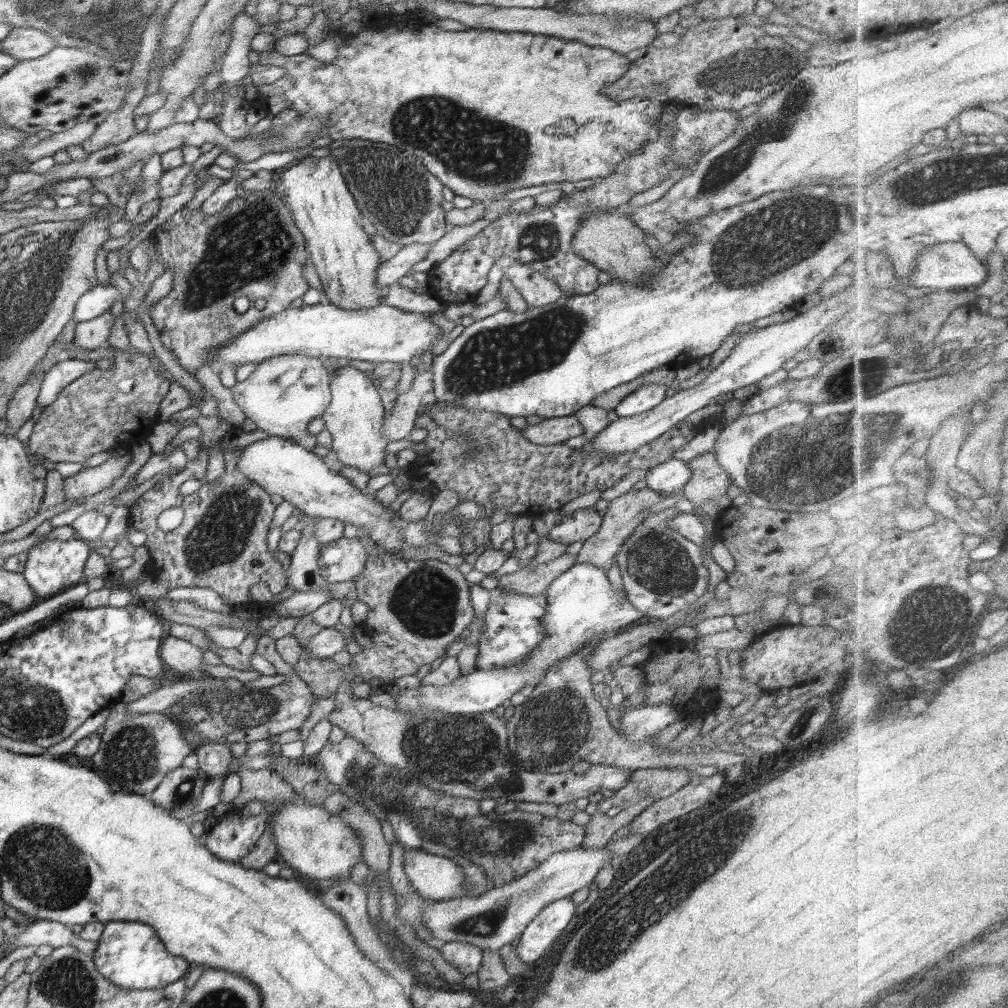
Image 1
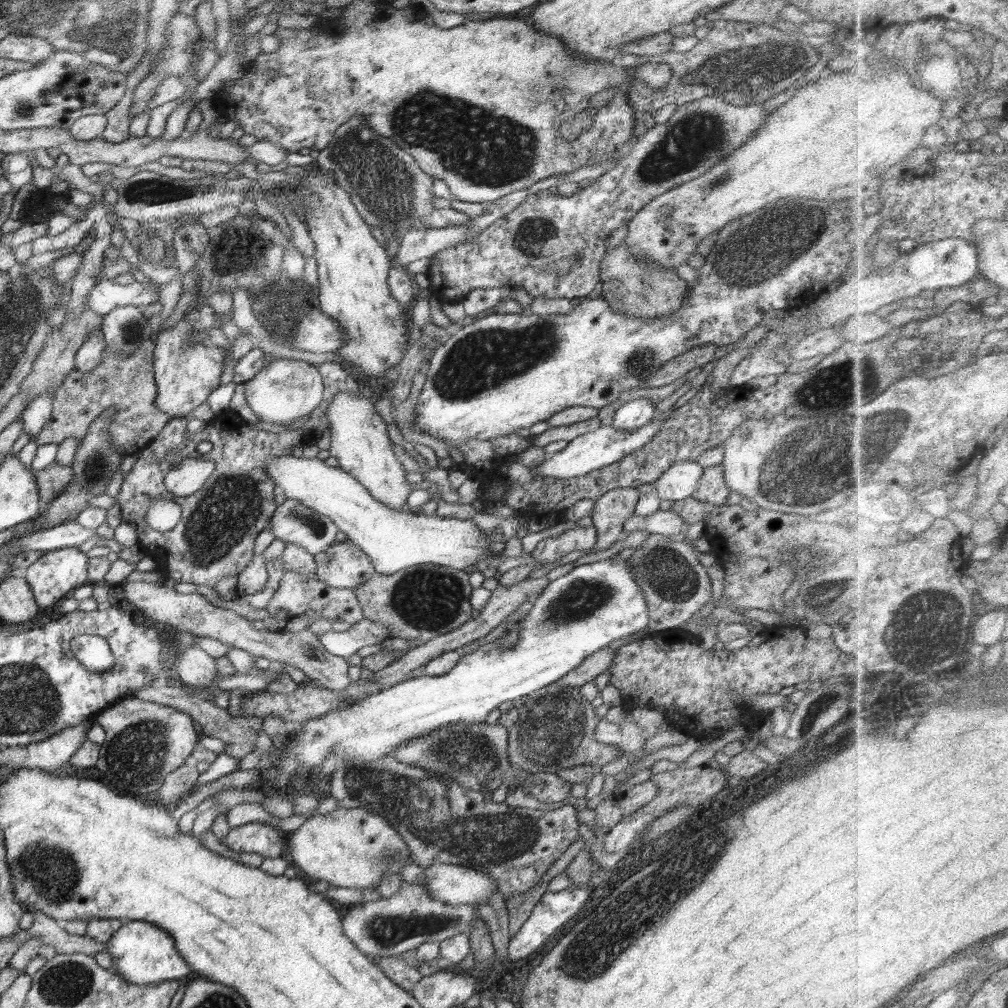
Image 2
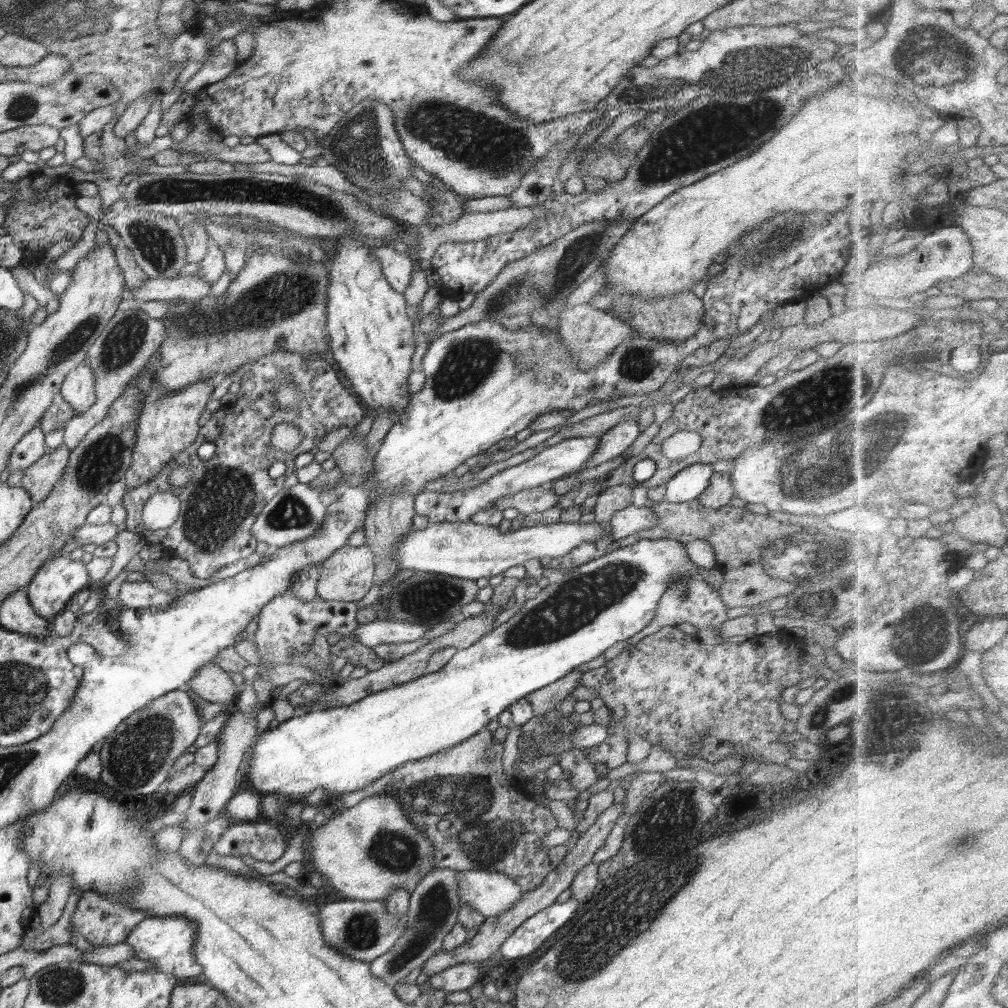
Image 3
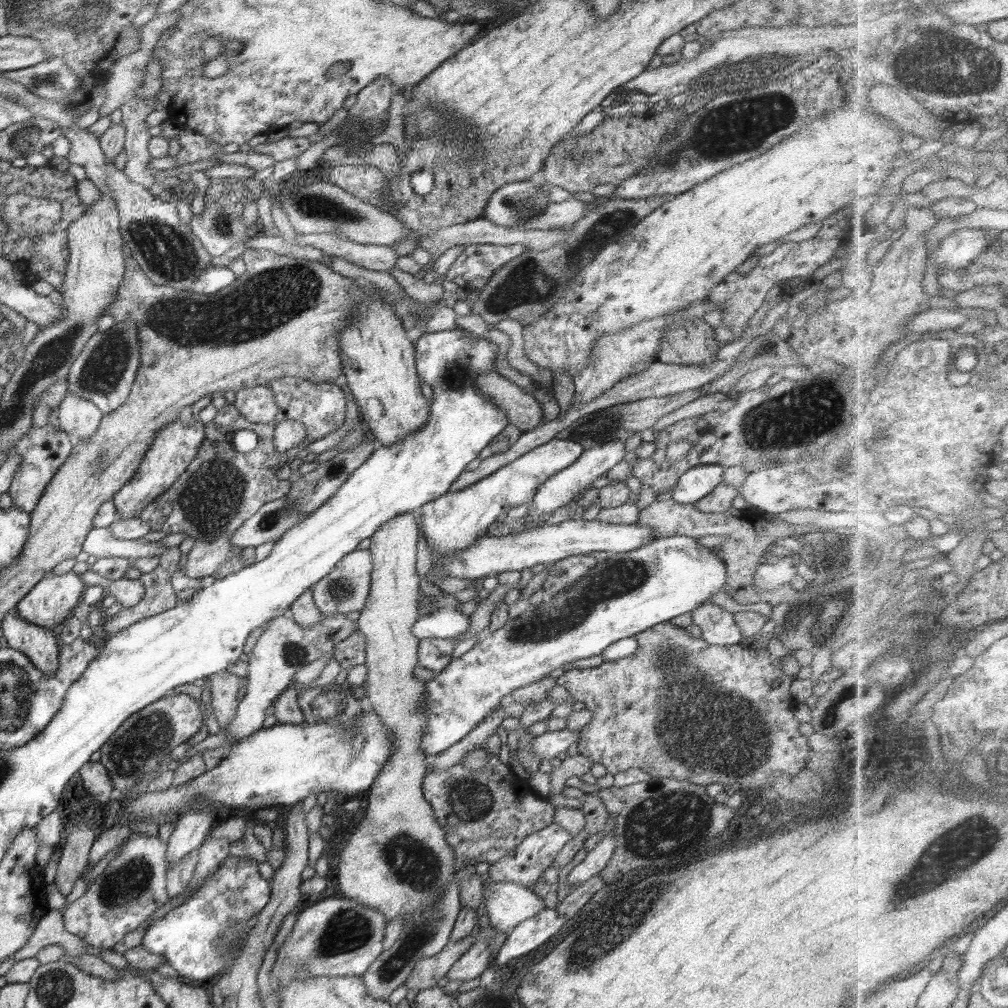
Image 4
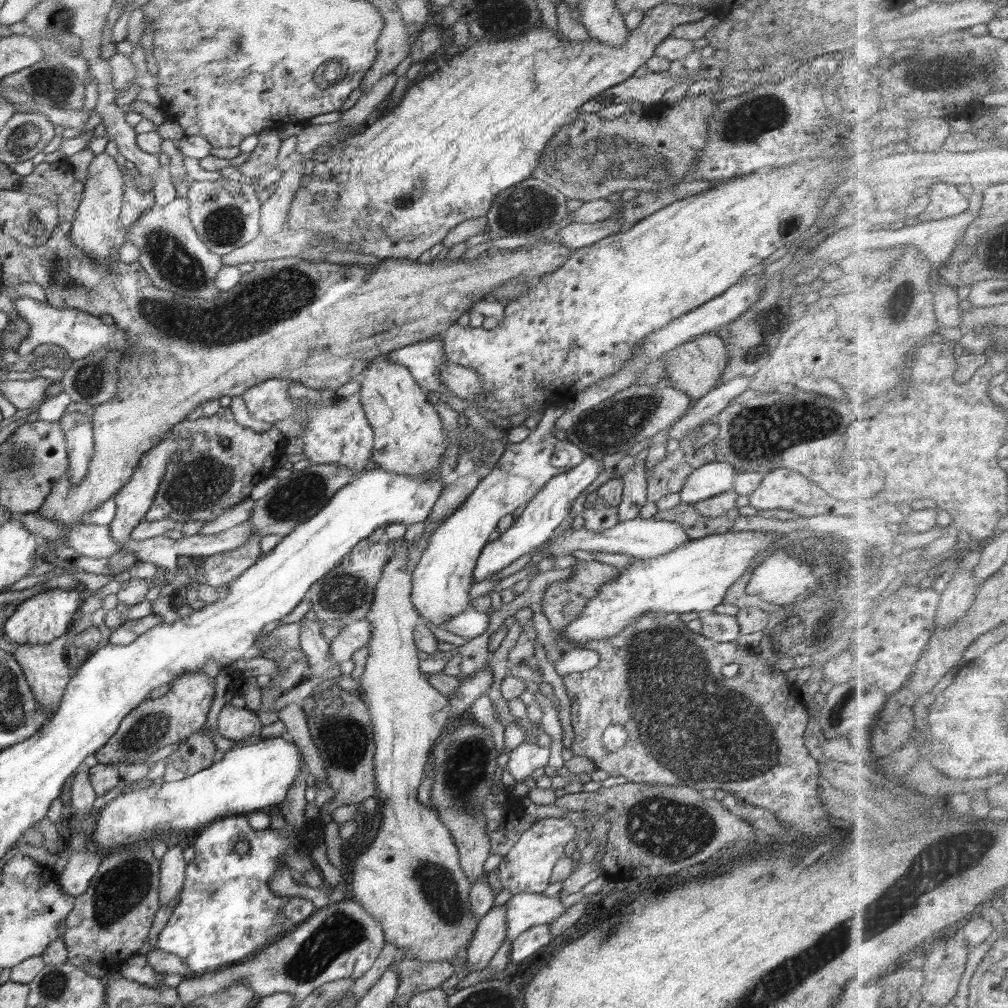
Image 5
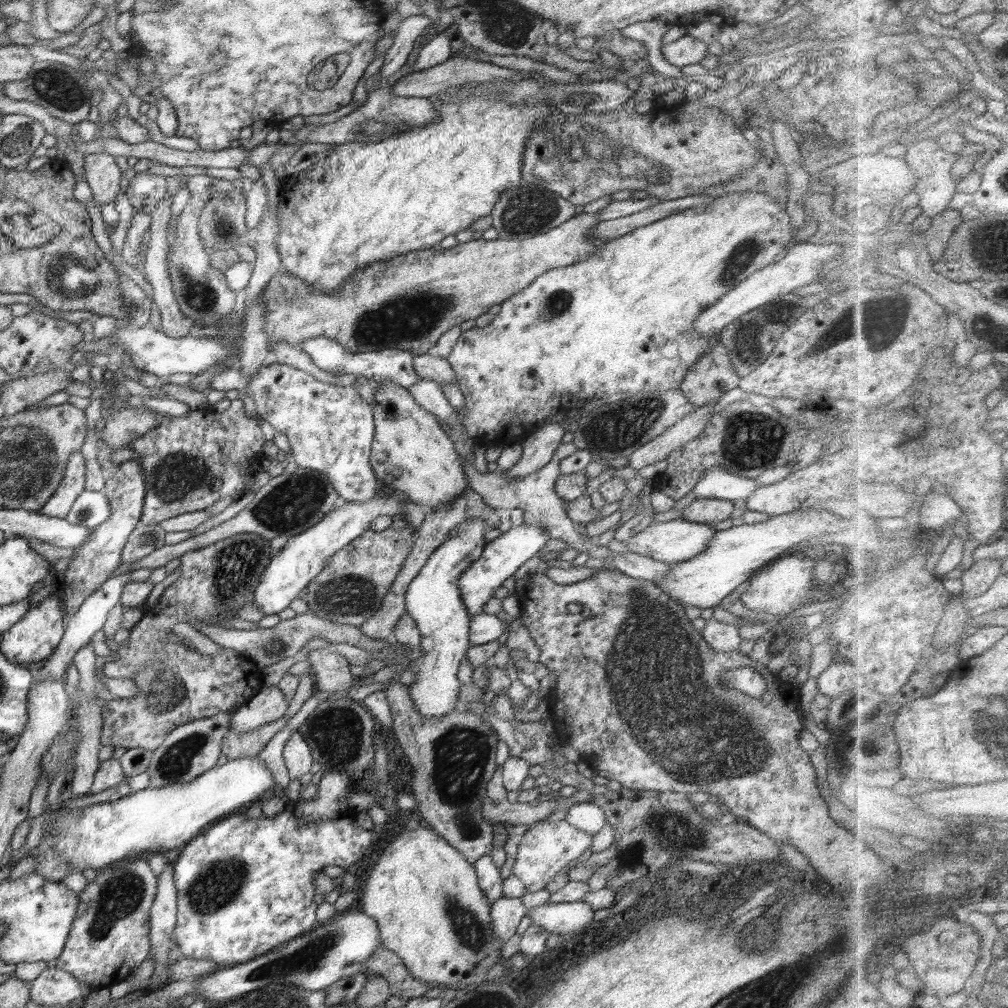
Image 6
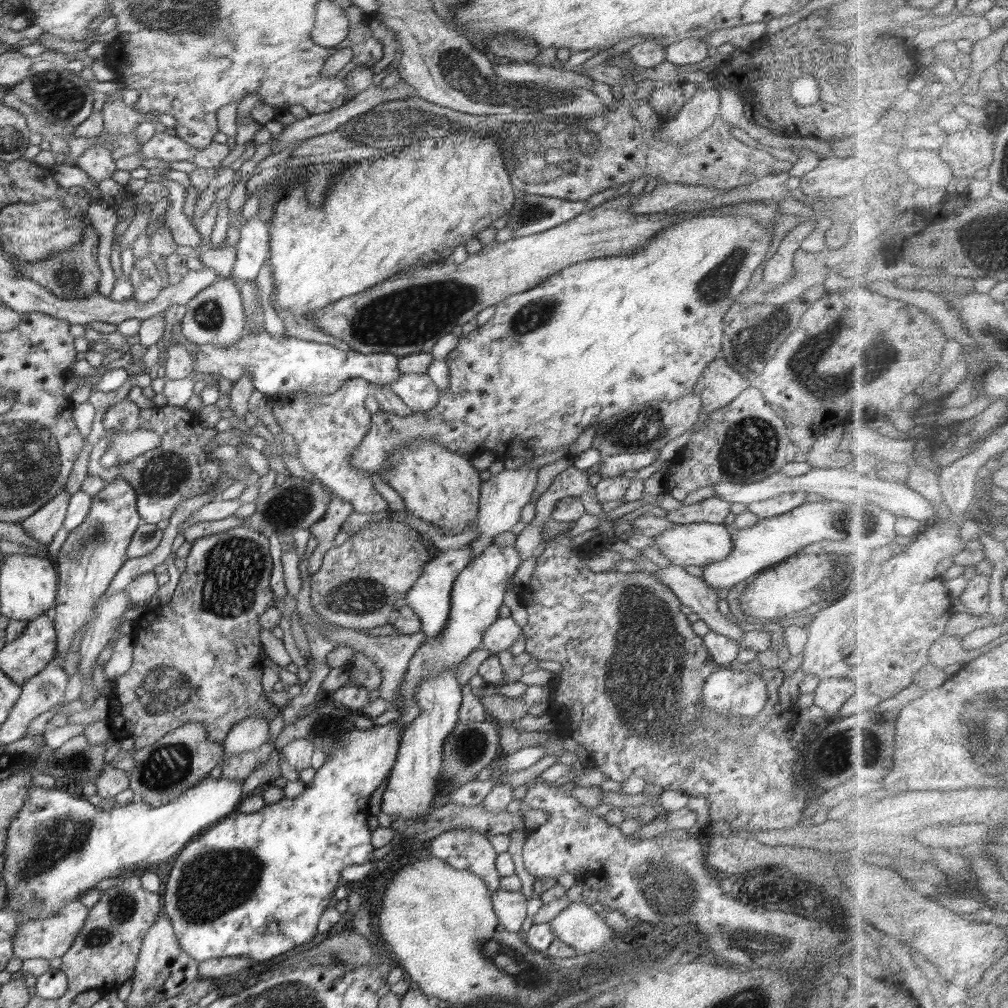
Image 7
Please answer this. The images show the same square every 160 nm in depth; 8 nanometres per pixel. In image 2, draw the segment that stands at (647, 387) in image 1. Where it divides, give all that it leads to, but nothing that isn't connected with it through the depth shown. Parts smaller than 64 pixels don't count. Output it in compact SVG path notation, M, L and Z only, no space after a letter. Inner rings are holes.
M642 397L627 403L615 410L613 427L620 432L638 430L646 426L658 414L650 399Z

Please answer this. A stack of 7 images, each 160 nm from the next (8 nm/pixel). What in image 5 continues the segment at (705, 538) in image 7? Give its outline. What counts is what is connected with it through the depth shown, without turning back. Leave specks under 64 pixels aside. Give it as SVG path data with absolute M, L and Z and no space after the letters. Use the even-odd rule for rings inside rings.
M638 517L635 520L619 522L619 524L600 533L588 531L584 526L580 530L572 530L571 527L557 538L554 538L554 536L548 538L548 541L542 547L538 547L531 555L534 556L540 551L544 558L553 558L555 560L563 556L572 556L572 552L582 550L588 553L624 554L634 560L650 559L669 554L671 550L676 550L690 540L684 528L680 524L676 524L676 522L663 522L653 518L642 520Z

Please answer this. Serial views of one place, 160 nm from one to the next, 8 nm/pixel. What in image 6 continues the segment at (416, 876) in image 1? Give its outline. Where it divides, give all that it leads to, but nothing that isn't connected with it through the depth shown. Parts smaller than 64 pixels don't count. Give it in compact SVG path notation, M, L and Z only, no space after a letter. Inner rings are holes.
M546 902L527 909L531 921L552 935L580 934L593 921L595 910L587 902Z

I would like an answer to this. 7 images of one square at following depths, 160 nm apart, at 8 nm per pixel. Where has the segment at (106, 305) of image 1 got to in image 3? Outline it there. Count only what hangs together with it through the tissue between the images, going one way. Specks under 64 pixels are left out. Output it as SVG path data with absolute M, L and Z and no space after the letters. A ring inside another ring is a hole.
M180 275L173 279L149 278L139 288L129 289L136 301L195 301L209 296L213 284L206 281L198 275Z

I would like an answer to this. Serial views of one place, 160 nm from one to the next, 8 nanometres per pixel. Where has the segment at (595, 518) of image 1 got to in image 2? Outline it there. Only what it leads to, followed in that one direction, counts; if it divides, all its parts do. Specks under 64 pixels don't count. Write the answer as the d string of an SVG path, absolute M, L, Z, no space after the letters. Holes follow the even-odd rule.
M593 525L585 528L576 526L556 538L542 540L530 557L544 564L554 563L574 551L592 551L592 548L596 547L596 542L597 533Z

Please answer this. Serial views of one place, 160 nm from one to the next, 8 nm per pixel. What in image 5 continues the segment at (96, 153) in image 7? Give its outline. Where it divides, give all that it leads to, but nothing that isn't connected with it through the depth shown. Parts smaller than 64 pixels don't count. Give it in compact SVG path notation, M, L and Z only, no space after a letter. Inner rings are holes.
M106 152L95 155L88 166L88 175L83 182L83 199L78 205L76 216L69 232L70 240L85 253L93 254L101 263L111 263L111 253L127 240L126 229L120 224L123 205L125 177L115 158Z

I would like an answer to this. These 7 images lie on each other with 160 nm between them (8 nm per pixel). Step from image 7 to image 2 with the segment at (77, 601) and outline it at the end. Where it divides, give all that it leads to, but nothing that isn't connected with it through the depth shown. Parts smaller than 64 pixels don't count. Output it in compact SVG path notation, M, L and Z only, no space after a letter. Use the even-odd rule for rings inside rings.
M183 318L180 322L158 331L154 349L154 380L157 388L157 393L154 399L154 404L165 412L170 419L188 418L191 417L191 412L194 408L198 408L203 402L207 402L207 398L215 392L219 387L224 372L225 352L221 347L215 347L208 344L191 344L189 340L189 332L194 329L194 324L197 321L188 321Z

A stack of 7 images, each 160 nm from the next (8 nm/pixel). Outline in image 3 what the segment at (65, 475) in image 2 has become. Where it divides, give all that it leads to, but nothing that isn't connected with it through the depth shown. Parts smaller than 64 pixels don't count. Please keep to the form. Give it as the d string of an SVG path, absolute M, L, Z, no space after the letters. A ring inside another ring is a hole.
M64 444L52 452L47 450L32 466L23 470L22 488L29 491L35 504L43 502L50 495L56 481L63 475L70 451Z

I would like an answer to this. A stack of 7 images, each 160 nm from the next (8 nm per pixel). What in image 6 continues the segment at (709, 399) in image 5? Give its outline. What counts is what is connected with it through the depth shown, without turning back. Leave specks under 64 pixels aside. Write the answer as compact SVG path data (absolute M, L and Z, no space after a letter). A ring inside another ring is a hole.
M716 403L696 407L682 420L667 428L660 436L653 438L629 454L627 465L638 471L648 464L656 464L656 462L666 459L673 450L698 437L710 420L709 412Z

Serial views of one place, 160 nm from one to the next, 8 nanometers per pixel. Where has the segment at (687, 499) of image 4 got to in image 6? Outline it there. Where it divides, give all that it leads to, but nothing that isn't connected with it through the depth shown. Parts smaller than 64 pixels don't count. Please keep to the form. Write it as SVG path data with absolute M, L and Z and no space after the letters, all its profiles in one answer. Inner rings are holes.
M715 466L704 471L702 478L691 492L696 499L728 500L734 503L737 500L747 501L748 497L756 490L754 479L742 478Z

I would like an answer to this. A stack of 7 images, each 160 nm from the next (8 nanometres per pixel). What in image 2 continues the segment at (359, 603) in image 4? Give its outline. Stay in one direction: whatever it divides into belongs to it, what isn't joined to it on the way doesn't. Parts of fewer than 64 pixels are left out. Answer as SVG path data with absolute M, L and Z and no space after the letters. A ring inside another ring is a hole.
M349 541L334 542L313 558L318 581L332 588L355 589L375 574L370 558Z

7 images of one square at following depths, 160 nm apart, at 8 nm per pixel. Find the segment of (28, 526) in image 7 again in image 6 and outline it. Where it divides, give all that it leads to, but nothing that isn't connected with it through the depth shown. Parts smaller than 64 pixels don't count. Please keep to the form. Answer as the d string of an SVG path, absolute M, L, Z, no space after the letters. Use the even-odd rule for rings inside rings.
M80 451L75 452L69 458L58 489L54 491L52 498L38 512L48 517L66 519L76 498L82 494L82 491L86 490L86 467L85 456Z

